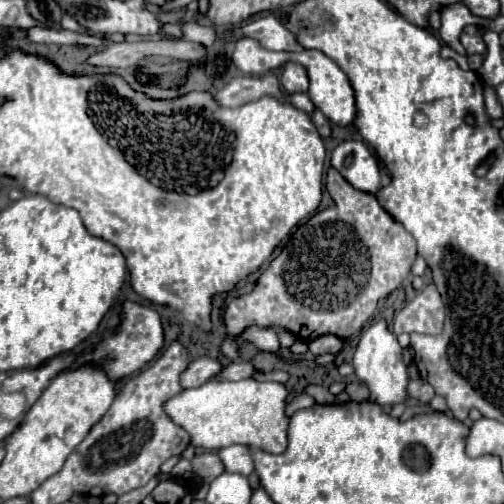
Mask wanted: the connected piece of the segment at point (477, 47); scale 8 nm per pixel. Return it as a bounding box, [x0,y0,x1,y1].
[461,34,487,54]

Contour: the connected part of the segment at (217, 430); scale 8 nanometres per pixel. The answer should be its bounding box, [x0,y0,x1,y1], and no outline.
[165,378,289,454]

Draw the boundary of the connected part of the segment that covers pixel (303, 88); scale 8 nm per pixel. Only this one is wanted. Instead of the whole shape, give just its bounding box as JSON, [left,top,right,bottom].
[281,62,309,94]

